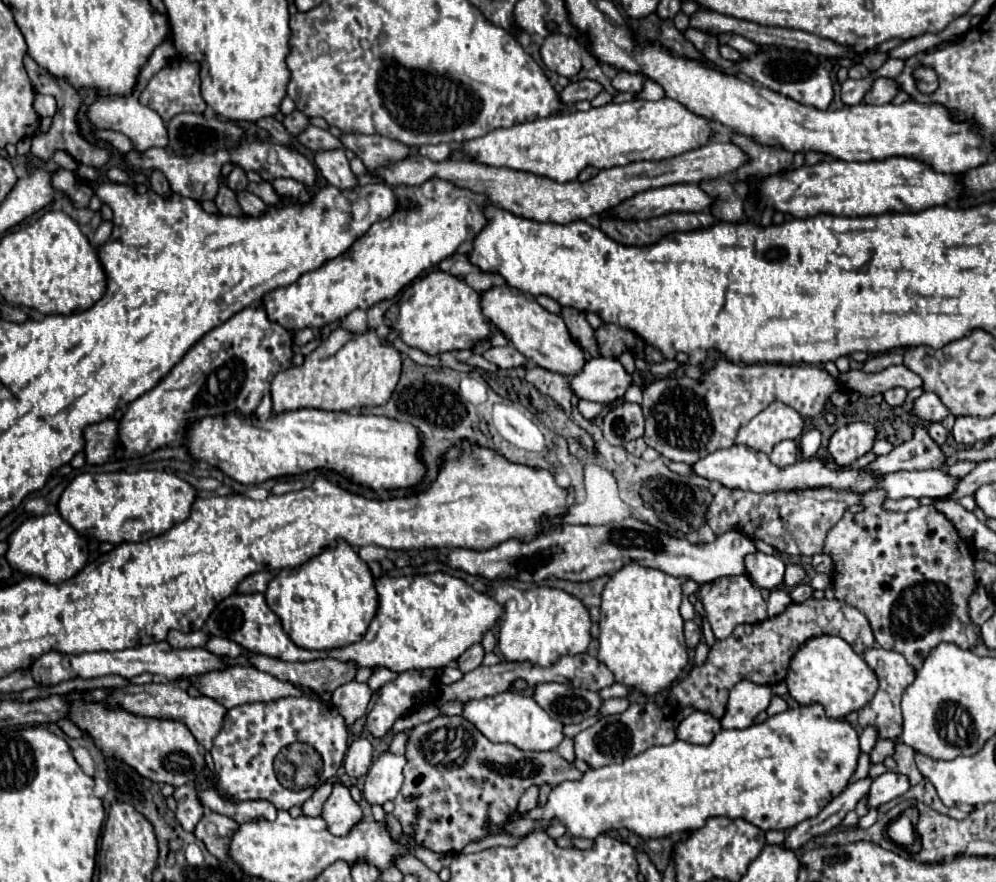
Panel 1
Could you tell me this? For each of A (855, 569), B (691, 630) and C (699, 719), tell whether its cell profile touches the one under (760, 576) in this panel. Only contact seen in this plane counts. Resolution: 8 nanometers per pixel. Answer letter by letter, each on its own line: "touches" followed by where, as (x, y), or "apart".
A: apart
B: apart
C: apart

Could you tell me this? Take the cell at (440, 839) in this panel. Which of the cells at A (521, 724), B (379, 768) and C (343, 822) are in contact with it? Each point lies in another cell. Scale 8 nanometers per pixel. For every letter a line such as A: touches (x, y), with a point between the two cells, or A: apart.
A: touches (503, 742)
B: touches (404, 776)
C: apart

